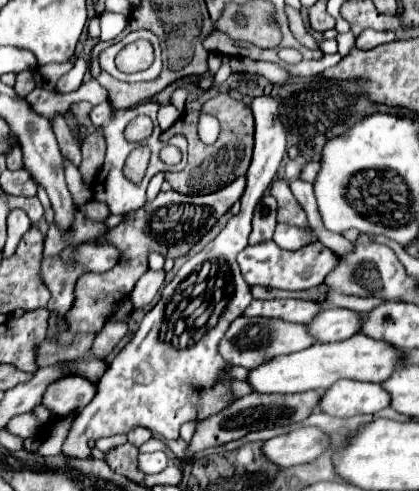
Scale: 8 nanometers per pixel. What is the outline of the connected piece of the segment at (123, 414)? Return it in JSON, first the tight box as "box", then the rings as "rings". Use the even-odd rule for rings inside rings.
{"box":[61,96,287,458],"rings":[[[267,96],[255,98],[251,110],[255,116],[255,148],[247,170],[247,188],[243,200],[239,200],[239,214],[227,222],[213,242],[179,268],[175,278],[163,288],[163,298],[145,314],[131,342],[115,356],[97,384],[95,398],[81,408],[71,424],[61,450],[67,458],[87,458],[89,440],[127,434],[137,426],[151,430],[153,436],[167,440],[179,438],[179,426],[183,422],[205,420],[235,400],[229,392],[229,380],[223,378],[229,364],[219,356],[217,346],[229,324],[241,316],[253,300],[251,286],[239,270],[237,254],[247,246],[255,206],[273,182],[287,152],[287,132],[279,122],[279,100]],[[181,286],[187,286],[187,290],[179,290]],[[177,296],[181,302],[181,330],[169,328],[167,322],[167,306],[175,302]]]}

